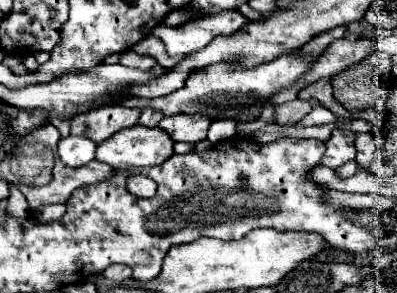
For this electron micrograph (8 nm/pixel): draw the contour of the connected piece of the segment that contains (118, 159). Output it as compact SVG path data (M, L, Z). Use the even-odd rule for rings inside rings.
M136 124L98 144L96 160L112 168L160 166L174 154L174 140L162 128Z

